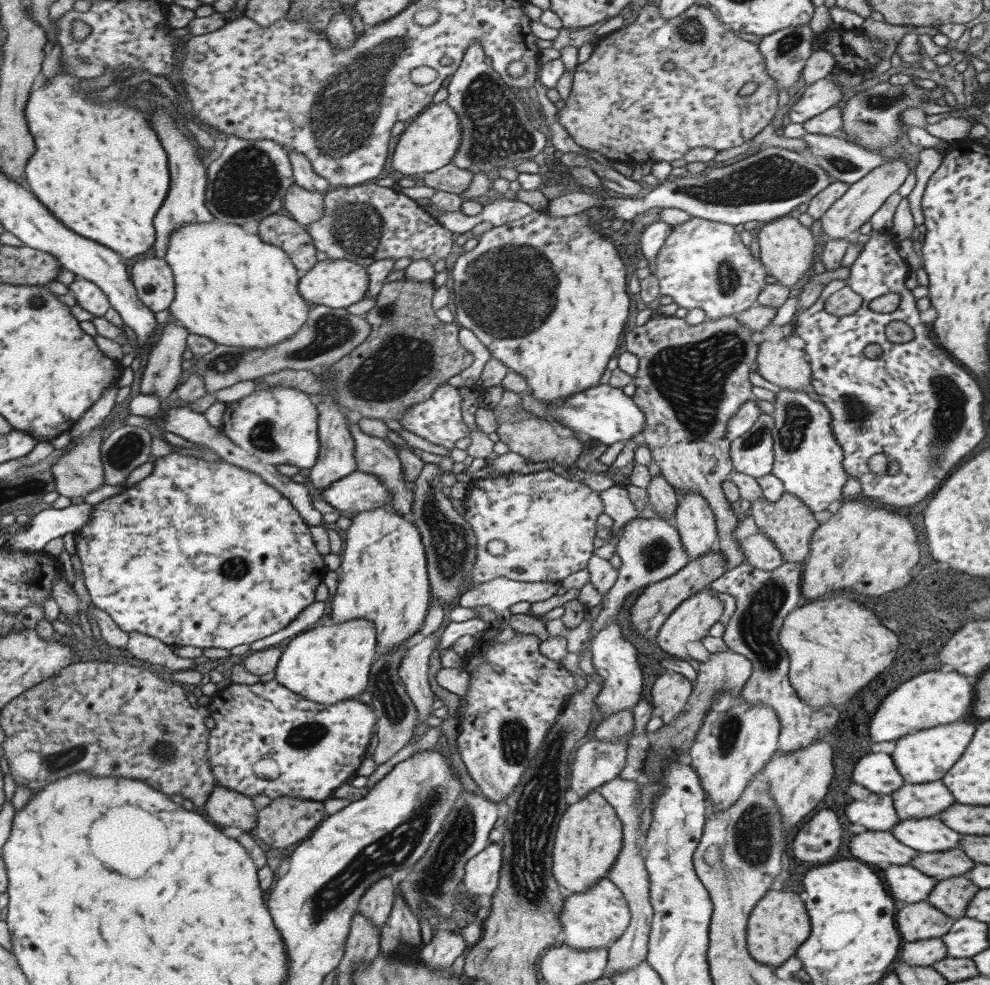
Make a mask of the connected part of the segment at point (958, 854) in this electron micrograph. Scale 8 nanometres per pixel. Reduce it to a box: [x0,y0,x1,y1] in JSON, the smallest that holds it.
[911,848,973,880]

